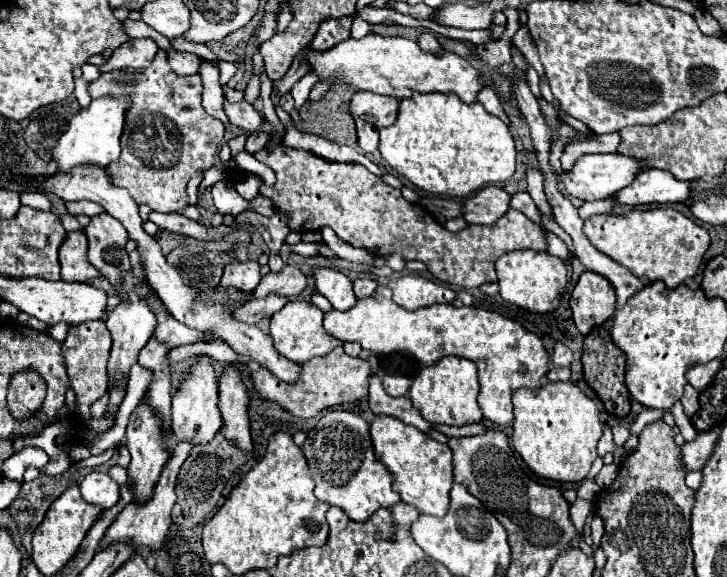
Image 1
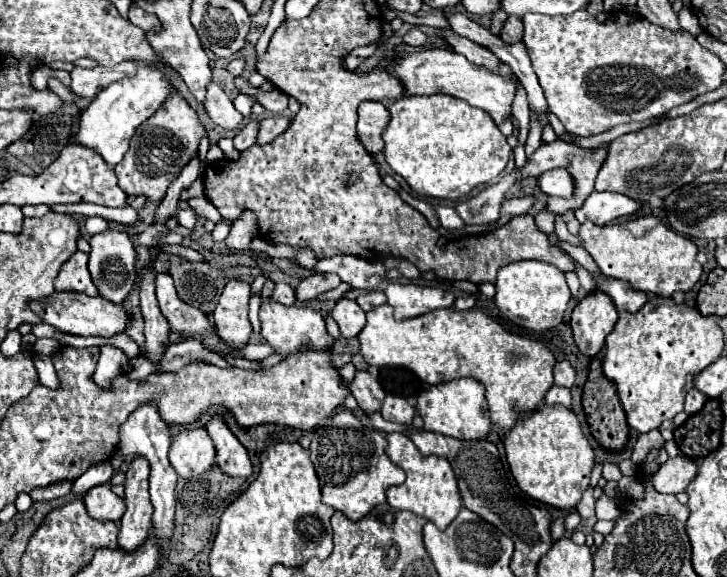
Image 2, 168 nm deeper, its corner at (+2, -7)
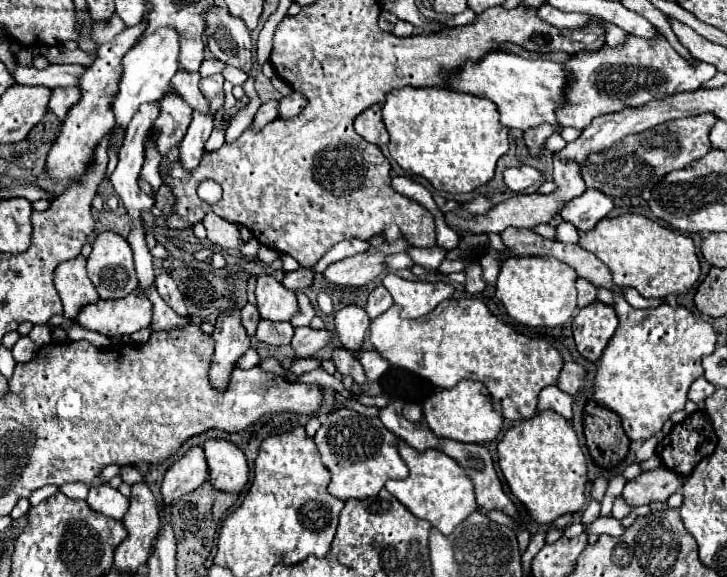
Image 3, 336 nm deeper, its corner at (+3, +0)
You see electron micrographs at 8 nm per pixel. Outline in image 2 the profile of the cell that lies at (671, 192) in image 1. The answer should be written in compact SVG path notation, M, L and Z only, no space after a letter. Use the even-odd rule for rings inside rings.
M593 191L581 209L575 211L575 219L579 223L591 219L595 225L605 225L617 217L625 217L635 213L641 207L639 201L623 197L623 195L615 195L615 193L597 193Z

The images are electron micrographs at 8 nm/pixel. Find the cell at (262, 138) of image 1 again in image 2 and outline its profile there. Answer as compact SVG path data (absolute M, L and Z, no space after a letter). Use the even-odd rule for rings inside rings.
M273 115L273 117L261 119L257 143L271 143L277 135L281 135L289 127L289 123L291 123L291 119L285 115Z

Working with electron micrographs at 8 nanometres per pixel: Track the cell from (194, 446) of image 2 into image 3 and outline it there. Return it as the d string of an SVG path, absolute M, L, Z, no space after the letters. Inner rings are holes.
M192 446L182 458L178 458L166 470L162 482L164 502L174 504L180 496L196 490L206 478L208 478L208 468L202 446Z

